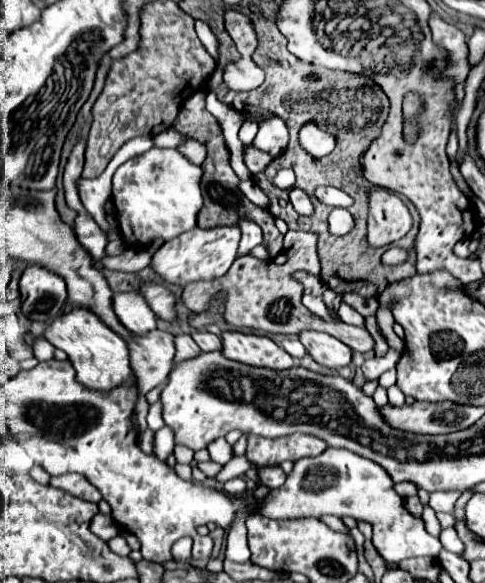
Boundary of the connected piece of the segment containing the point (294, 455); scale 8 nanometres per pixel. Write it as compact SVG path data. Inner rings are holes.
M293 433L291 437L279 437L279 439L251 435L245 455L251 463L263 467L263 465L279 465L287 459L297 461L301 457L313 457L323 453L325 449L327 449L325 441L301 433Z

